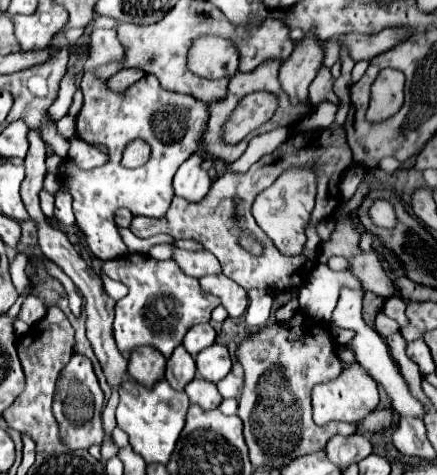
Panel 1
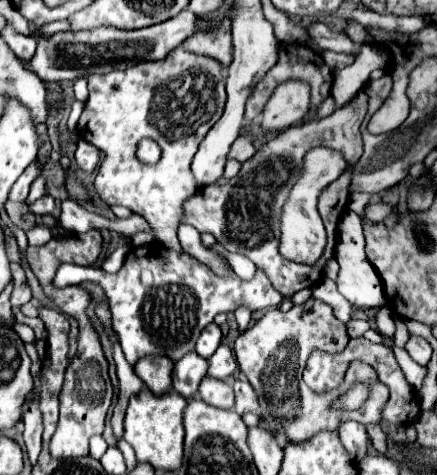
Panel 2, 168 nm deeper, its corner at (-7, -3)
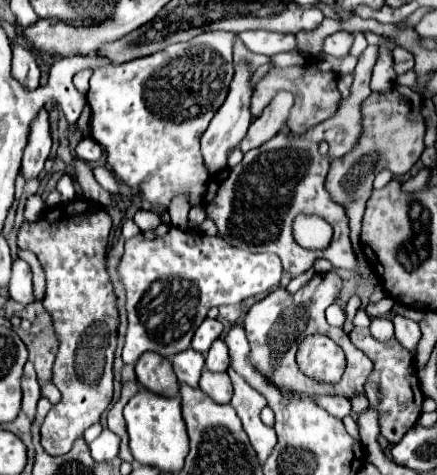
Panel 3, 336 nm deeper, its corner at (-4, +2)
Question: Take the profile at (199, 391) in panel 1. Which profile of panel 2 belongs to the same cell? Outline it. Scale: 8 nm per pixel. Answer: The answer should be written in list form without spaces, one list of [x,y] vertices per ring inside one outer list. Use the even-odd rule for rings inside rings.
[[[206,376],[200,384],[200,398],[206,404],[216,406],[216,408],[224,408],[224,410],[230,410],[234,406],[232,386],[224,380],[216,380],[210,376]]]

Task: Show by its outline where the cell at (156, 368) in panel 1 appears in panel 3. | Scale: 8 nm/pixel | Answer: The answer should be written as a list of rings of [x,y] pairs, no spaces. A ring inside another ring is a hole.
[[[145,353],[139,357],[135,365],[137,383],[145,389],[163,395],[163,397],[177,397],[179,395],[179,383],[173,375],[171,363],[157,353]]]

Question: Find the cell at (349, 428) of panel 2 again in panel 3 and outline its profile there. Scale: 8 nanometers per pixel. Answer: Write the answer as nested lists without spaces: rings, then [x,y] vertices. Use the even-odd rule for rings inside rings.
[[[321,397],[317,399],[317,405],[337,419],[345,419],[347,415],[351,415],[351,403],[341,397]]]

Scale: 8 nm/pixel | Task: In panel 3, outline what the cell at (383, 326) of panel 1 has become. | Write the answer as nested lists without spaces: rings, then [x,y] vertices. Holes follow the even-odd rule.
[[[383,297],[381,301],[367,305],[367,315],[369,315],[371,319],[373,319],[373,317],[387,317],[391,309],[393,309],[393,299]]]

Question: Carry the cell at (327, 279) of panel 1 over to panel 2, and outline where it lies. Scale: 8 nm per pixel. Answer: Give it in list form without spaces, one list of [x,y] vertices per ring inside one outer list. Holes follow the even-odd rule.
[[[348,212],[344,216],[344,220],[340,222],[340,230],[338,230],[338,244],[336,244],[336,260],[340,264],[340,272],[336,278],[338,284],[338,292],[350,300],[350,304],[354,304],[356,308],[380,308],[386,304],[386,296],[384,296],[384,288],[380,290],[380,276],[378,272],[372,268],[372,264],[366,258],[364,252],[364,234],[362,234],[362,220],[356,212]]]

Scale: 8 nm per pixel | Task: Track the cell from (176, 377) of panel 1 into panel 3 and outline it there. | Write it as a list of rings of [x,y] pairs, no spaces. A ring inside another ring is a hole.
[[[193,349],[189,351],[181,351],[181,355],[173,357],[173,371],[179,379],[179,383],[185,383],[189,387],[197,387],[203,365],[205,365],[205,357]]]

